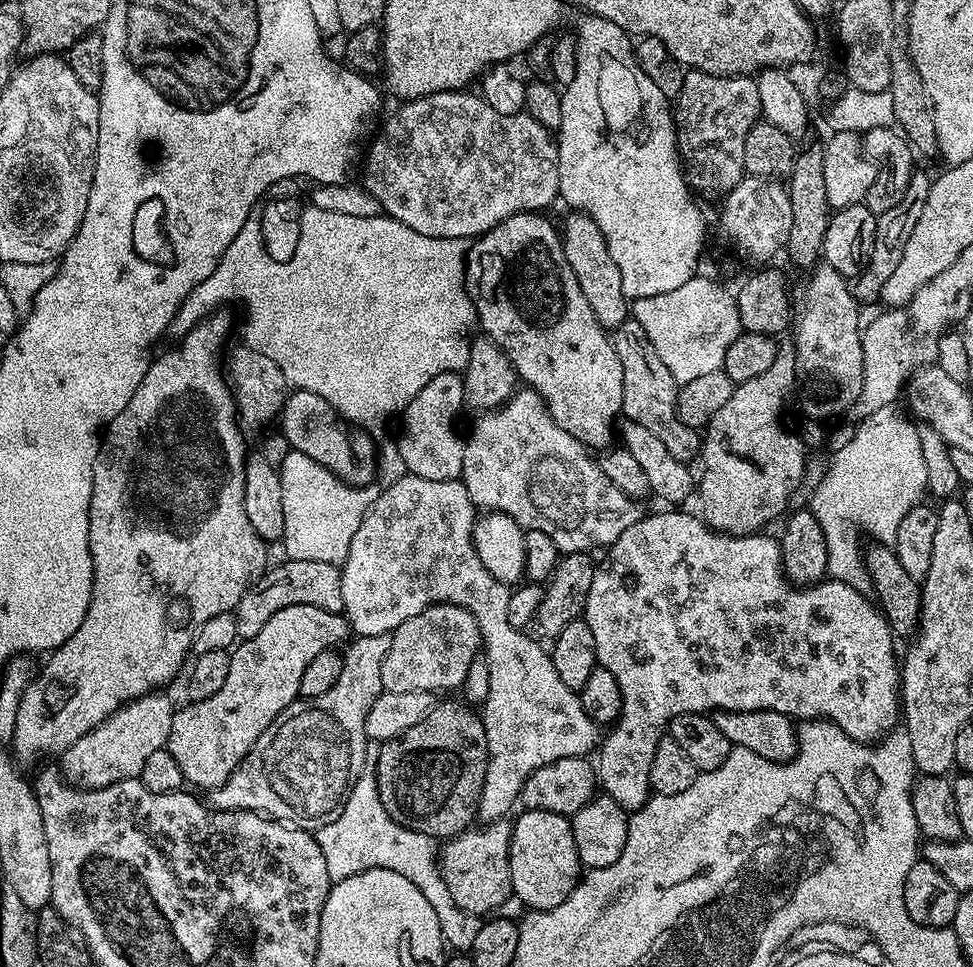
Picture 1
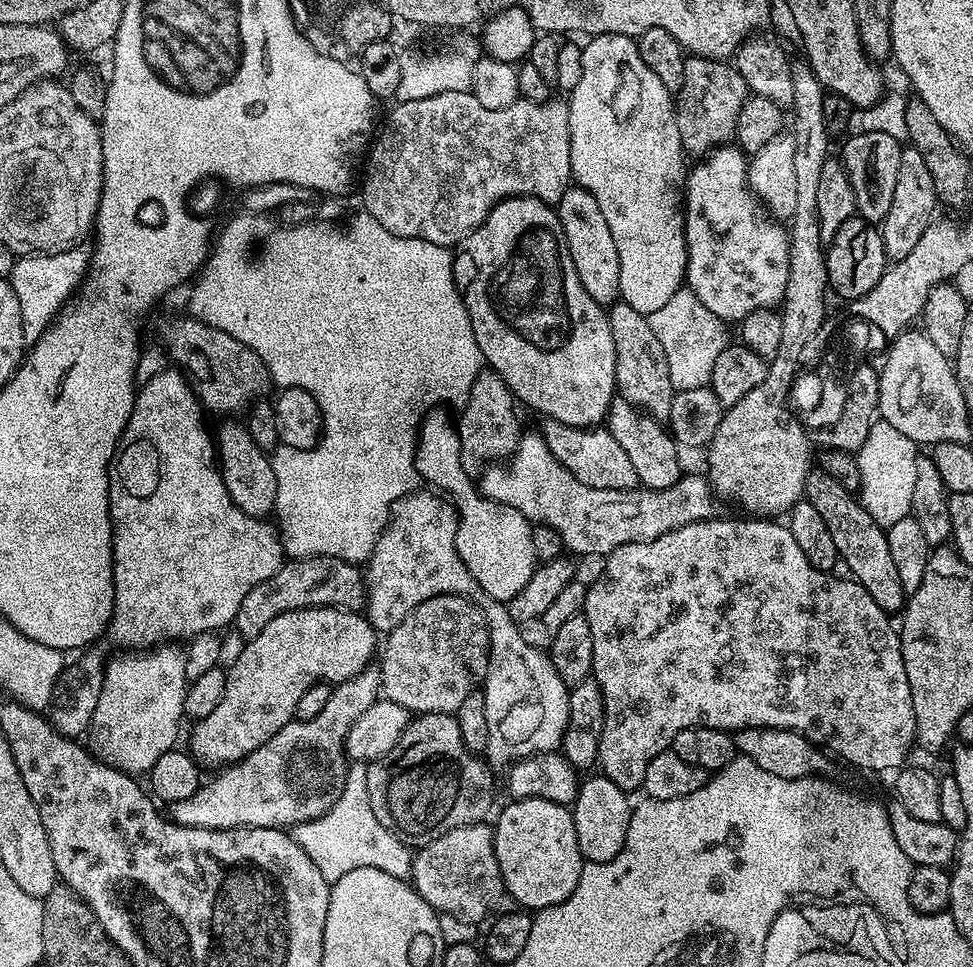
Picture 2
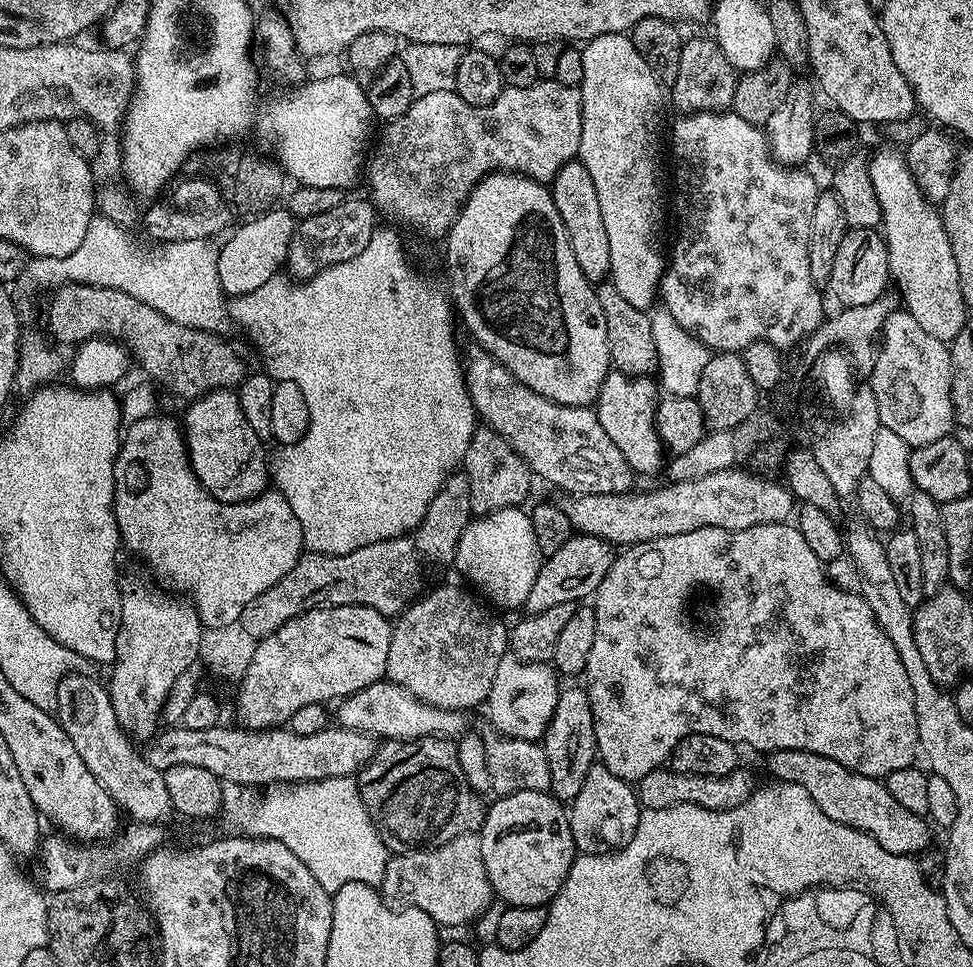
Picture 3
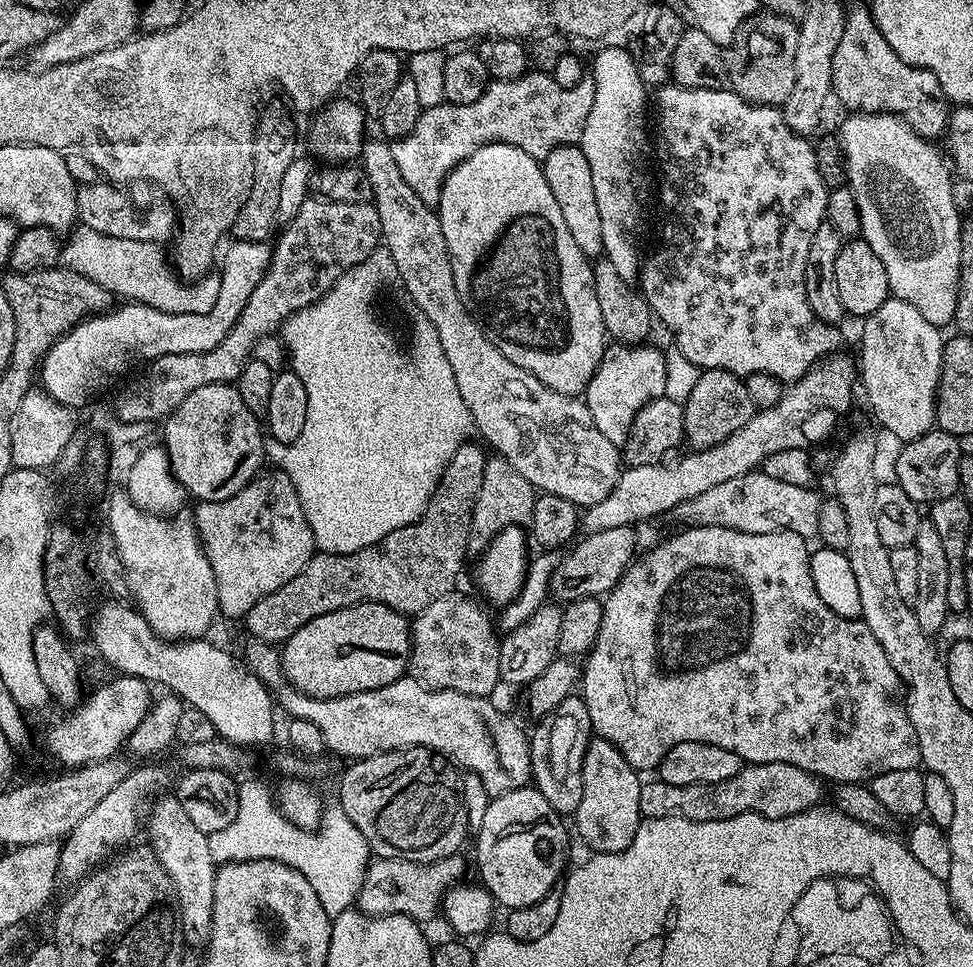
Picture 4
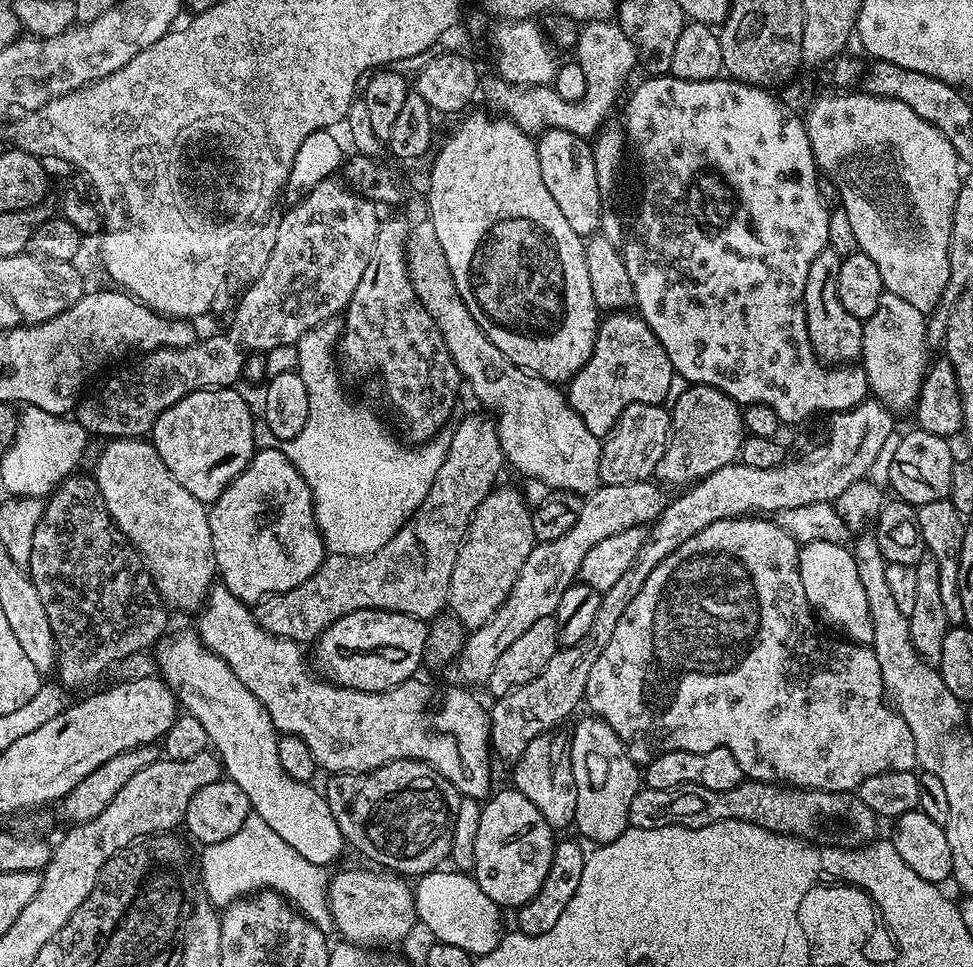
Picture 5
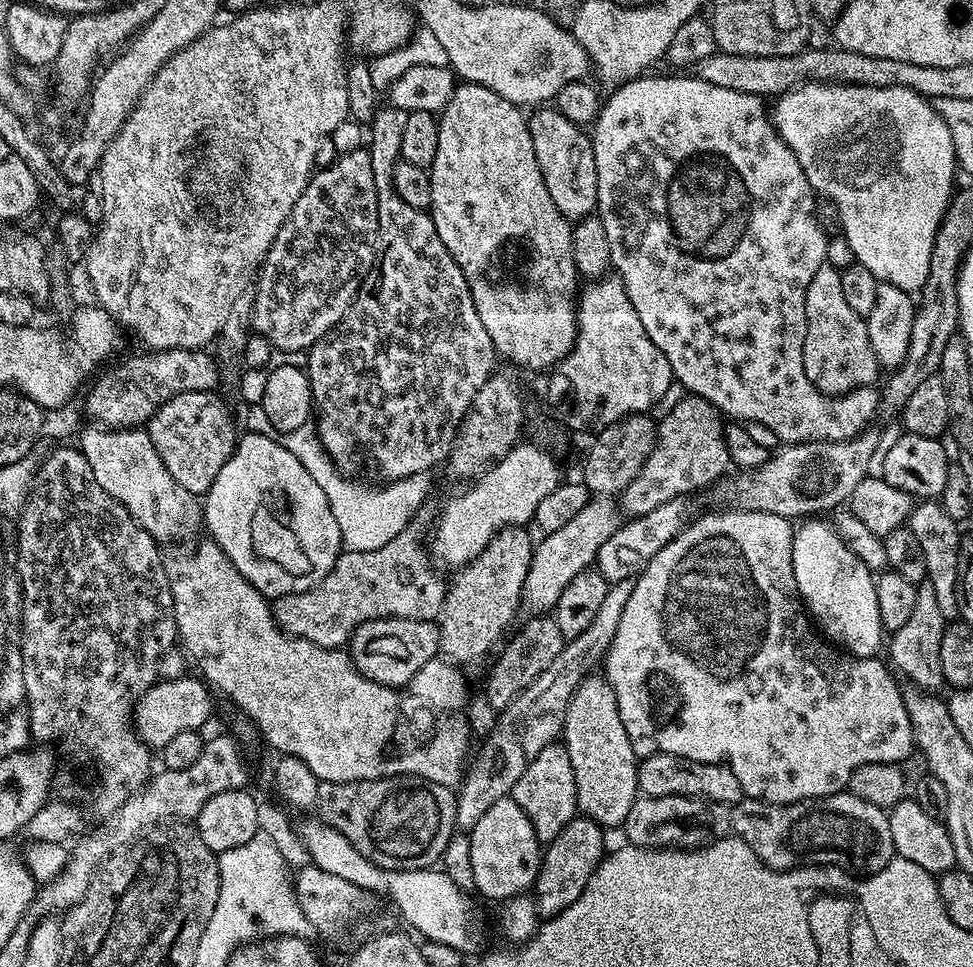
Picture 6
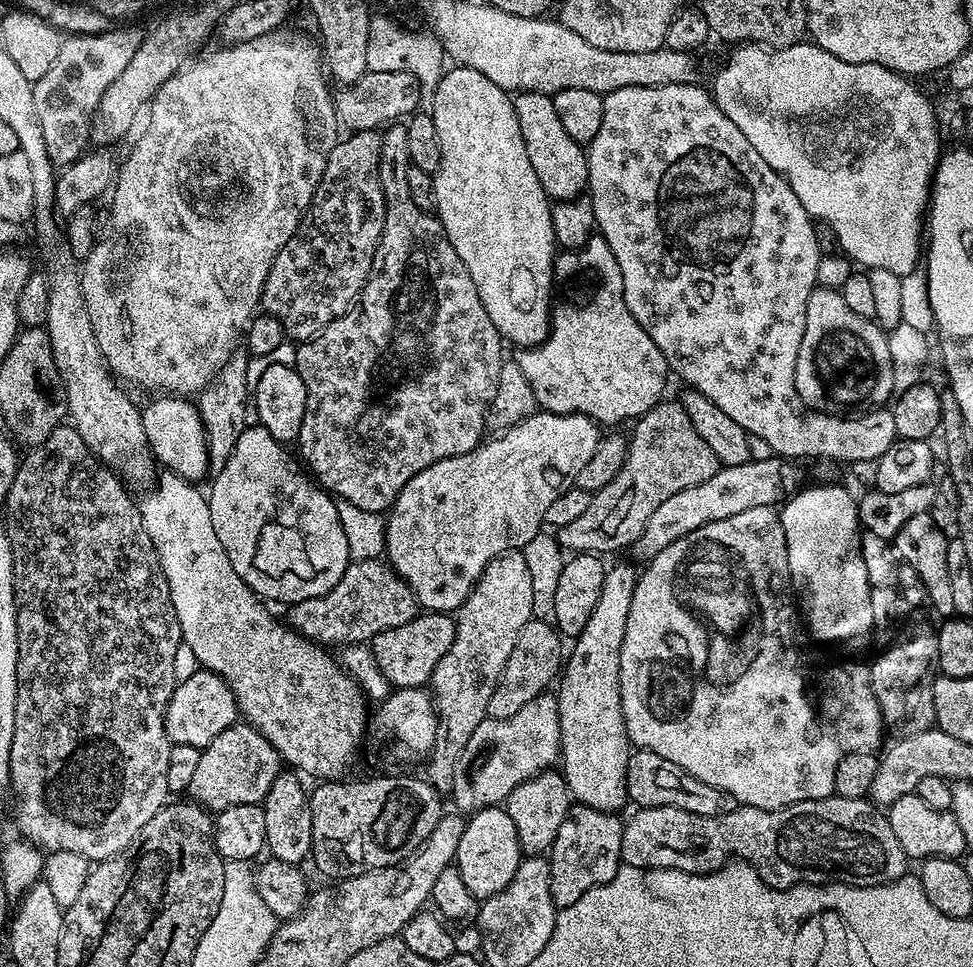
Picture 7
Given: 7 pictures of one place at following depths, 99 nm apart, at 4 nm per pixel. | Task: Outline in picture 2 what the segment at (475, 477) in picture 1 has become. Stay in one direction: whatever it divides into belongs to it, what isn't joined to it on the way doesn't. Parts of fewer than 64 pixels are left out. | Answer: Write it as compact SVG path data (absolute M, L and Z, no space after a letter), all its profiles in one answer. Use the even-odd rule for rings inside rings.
M540 434L521 435L520 445L506 467L508 472L503 472L500 466L485 468L478 480L479 493L486 499L521 511L533 525L545 524L558 530L565 549L580 556L604 558L623 544L653 540L678 526L695 520L710 520L717 515L718 500L707 475L684 474L669 488L637 486L626 492L586 486L550 454Z

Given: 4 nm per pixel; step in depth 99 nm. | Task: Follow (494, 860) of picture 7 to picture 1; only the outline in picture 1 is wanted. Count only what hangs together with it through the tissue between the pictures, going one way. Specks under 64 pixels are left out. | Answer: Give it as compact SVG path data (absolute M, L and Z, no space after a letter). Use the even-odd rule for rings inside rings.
M533 808L521 811L517 820L511 821L510 882L512 896L525 904L525 909L541 912L562 906L566 898L580 883L582 865L574 846L572 821L562 814Z

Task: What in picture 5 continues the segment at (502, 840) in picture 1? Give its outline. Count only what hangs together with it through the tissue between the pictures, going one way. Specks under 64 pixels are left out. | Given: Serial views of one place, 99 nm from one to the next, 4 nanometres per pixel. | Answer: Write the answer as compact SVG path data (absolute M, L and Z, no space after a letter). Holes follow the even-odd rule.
M348 868L331 877L328 881L328 905L332 915L333 929L341 932L343 939L349 944L361 946L380 946L376 944L392 944L403 936L412 932L412 927L417 927L416 902L414 888L405 877L393 874L387 870L373 870L368 868Z

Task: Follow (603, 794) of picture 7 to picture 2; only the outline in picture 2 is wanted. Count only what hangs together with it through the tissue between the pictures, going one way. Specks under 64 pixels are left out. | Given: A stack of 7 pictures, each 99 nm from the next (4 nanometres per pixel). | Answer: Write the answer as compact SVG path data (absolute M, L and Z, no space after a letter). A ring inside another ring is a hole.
M602 774L595 775L581 783L576 802L570 808L580 853L584 855L585 861L589 864L610 862L620 853L626 842L626 830L630 826L633 809L633 805L628 804L629 793L614 786L610 778Z

